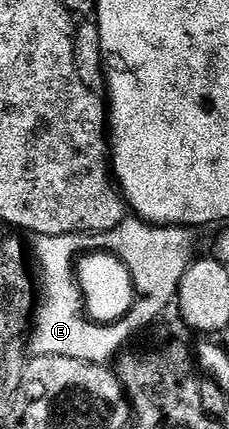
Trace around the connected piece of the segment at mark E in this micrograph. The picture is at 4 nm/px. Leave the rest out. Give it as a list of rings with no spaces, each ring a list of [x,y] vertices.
[[[33,236],[31,242],[32,259],[33,256],[37,259],[37,268],[41,271],[39,299],[31,321],[32,355],[66,356],[88,364],[108,365],[138,332],[129,328],[124,320],[117,323],[94,323],[83,311],[82,293],[75,271],[82,241],[77,236]]]

